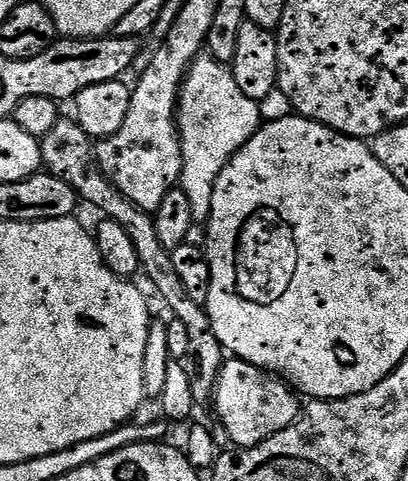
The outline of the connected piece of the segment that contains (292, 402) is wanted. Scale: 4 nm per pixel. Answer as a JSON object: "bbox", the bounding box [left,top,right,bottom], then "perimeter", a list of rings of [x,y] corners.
{"bbox":[214,361,302,449],"perimeter":[[[228,361],[223,366],[223,372],[219,378],[218,390],[214,395],[216,401],[216,411],[220,414],[220,423],[224,426],[224,431],[240,446],[240,449],[257,447],[260,443],[266,442],[270,437],[274,437],[279,431],[285,431],[291,423],[295,423],[302,414],[302,403],[297,392],[283,379],[255,367],[252,363],[243,361]]]}

